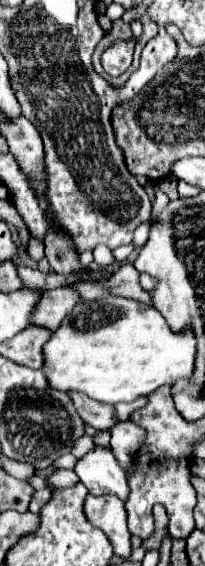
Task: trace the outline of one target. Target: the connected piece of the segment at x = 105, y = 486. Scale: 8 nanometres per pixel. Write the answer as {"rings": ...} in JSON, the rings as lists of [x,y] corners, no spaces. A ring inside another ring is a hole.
{"rings":[[[95,447],[75,465],[75,473],[91,495],[117,495],[127,501],[127,473],[119,467],[111,449]]]}

